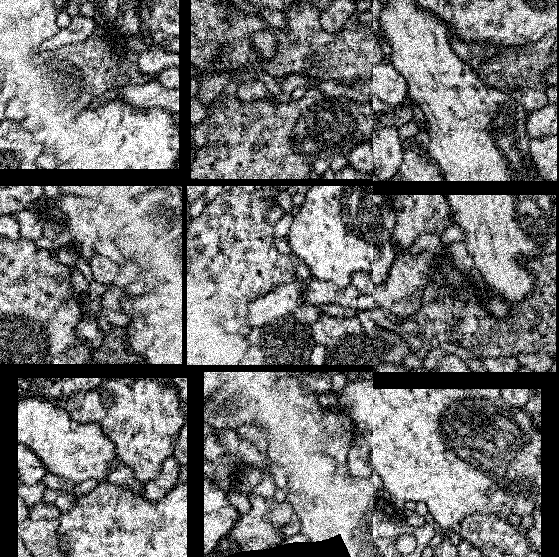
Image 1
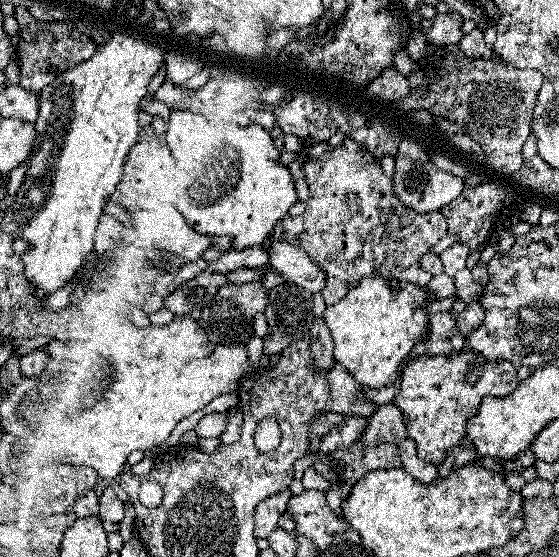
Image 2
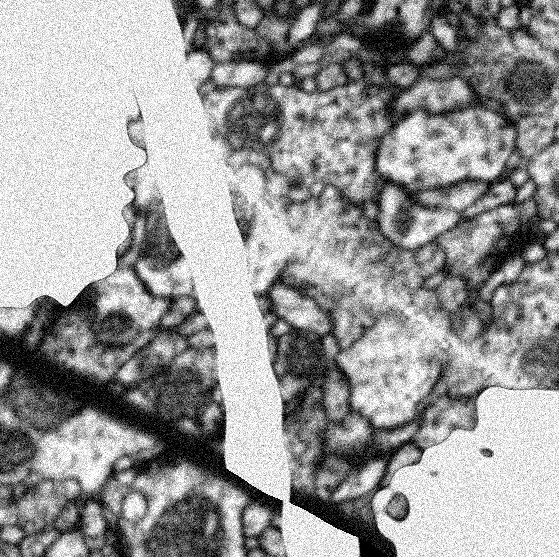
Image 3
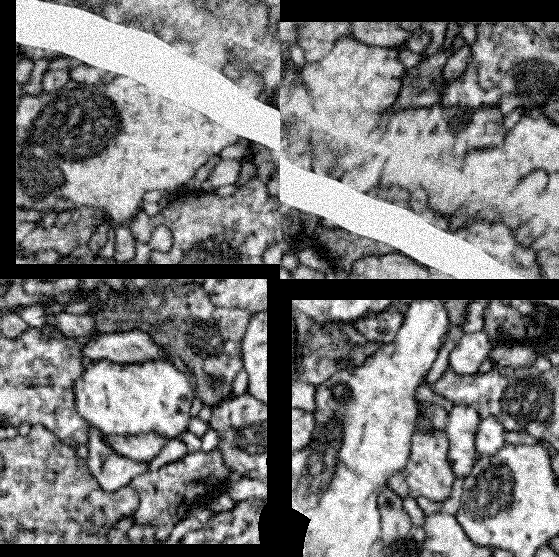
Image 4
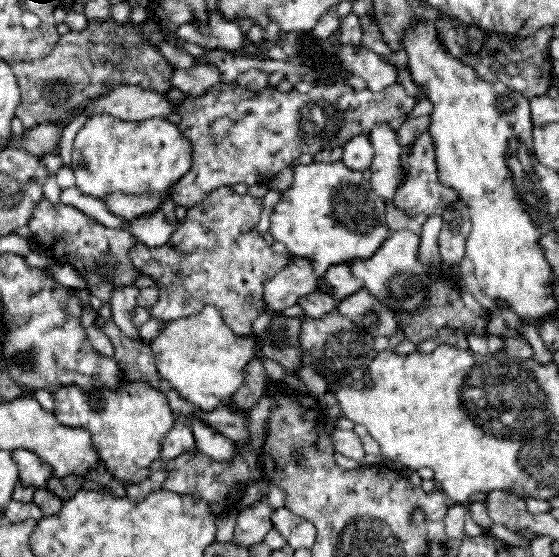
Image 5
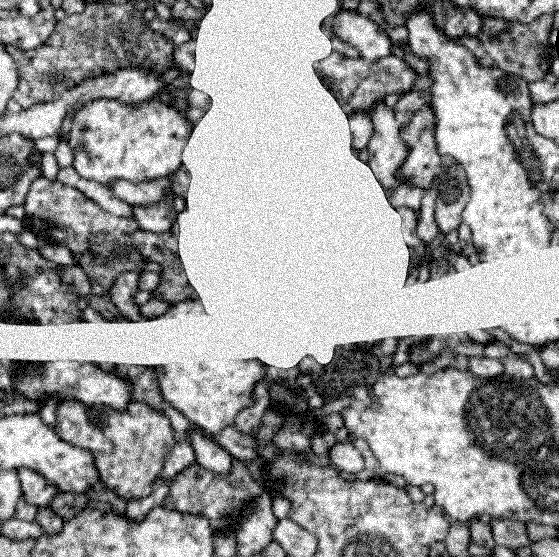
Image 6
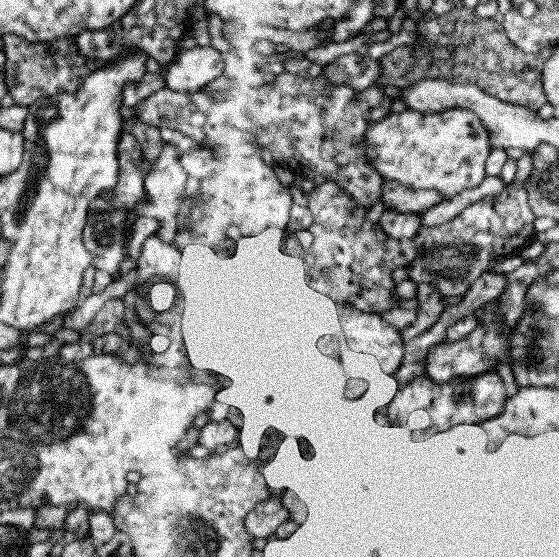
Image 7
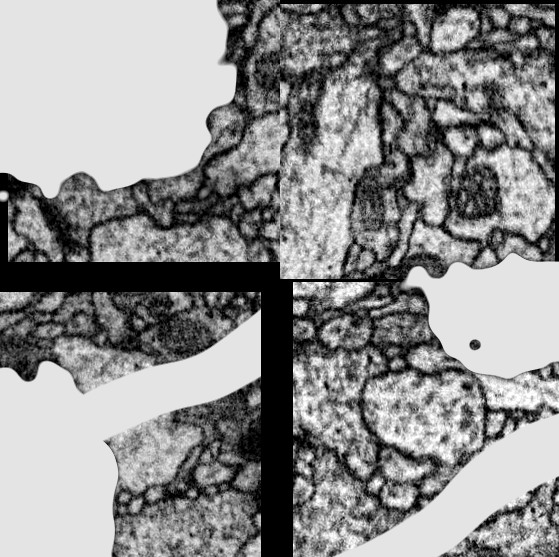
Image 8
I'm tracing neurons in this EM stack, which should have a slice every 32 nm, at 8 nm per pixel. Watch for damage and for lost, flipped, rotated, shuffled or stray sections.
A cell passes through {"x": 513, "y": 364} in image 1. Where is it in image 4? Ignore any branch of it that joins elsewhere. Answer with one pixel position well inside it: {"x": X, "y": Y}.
{"x": 82, "y": 75}

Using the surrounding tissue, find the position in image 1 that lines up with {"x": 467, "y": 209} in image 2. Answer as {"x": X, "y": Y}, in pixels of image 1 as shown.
{"x": 94, "y": 222}

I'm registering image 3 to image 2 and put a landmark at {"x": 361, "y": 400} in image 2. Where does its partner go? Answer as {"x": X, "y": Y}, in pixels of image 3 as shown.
{"x": 378, "y": 444}

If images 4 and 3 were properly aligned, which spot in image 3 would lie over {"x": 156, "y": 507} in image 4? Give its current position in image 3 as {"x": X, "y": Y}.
{"x": 465, "y": 261}

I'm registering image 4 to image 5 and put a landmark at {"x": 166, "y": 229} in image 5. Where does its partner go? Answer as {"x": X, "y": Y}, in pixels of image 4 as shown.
{"x": 97, "y": 472}

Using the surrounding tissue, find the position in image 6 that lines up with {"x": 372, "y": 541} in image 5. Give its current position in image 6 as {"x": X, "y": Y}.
{"x": 373, "y": 554}

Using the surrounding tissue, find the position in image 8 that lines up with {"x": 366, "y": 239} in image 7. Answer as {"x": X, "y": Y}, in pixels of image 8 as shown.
{"x": 369, "y": 511}

